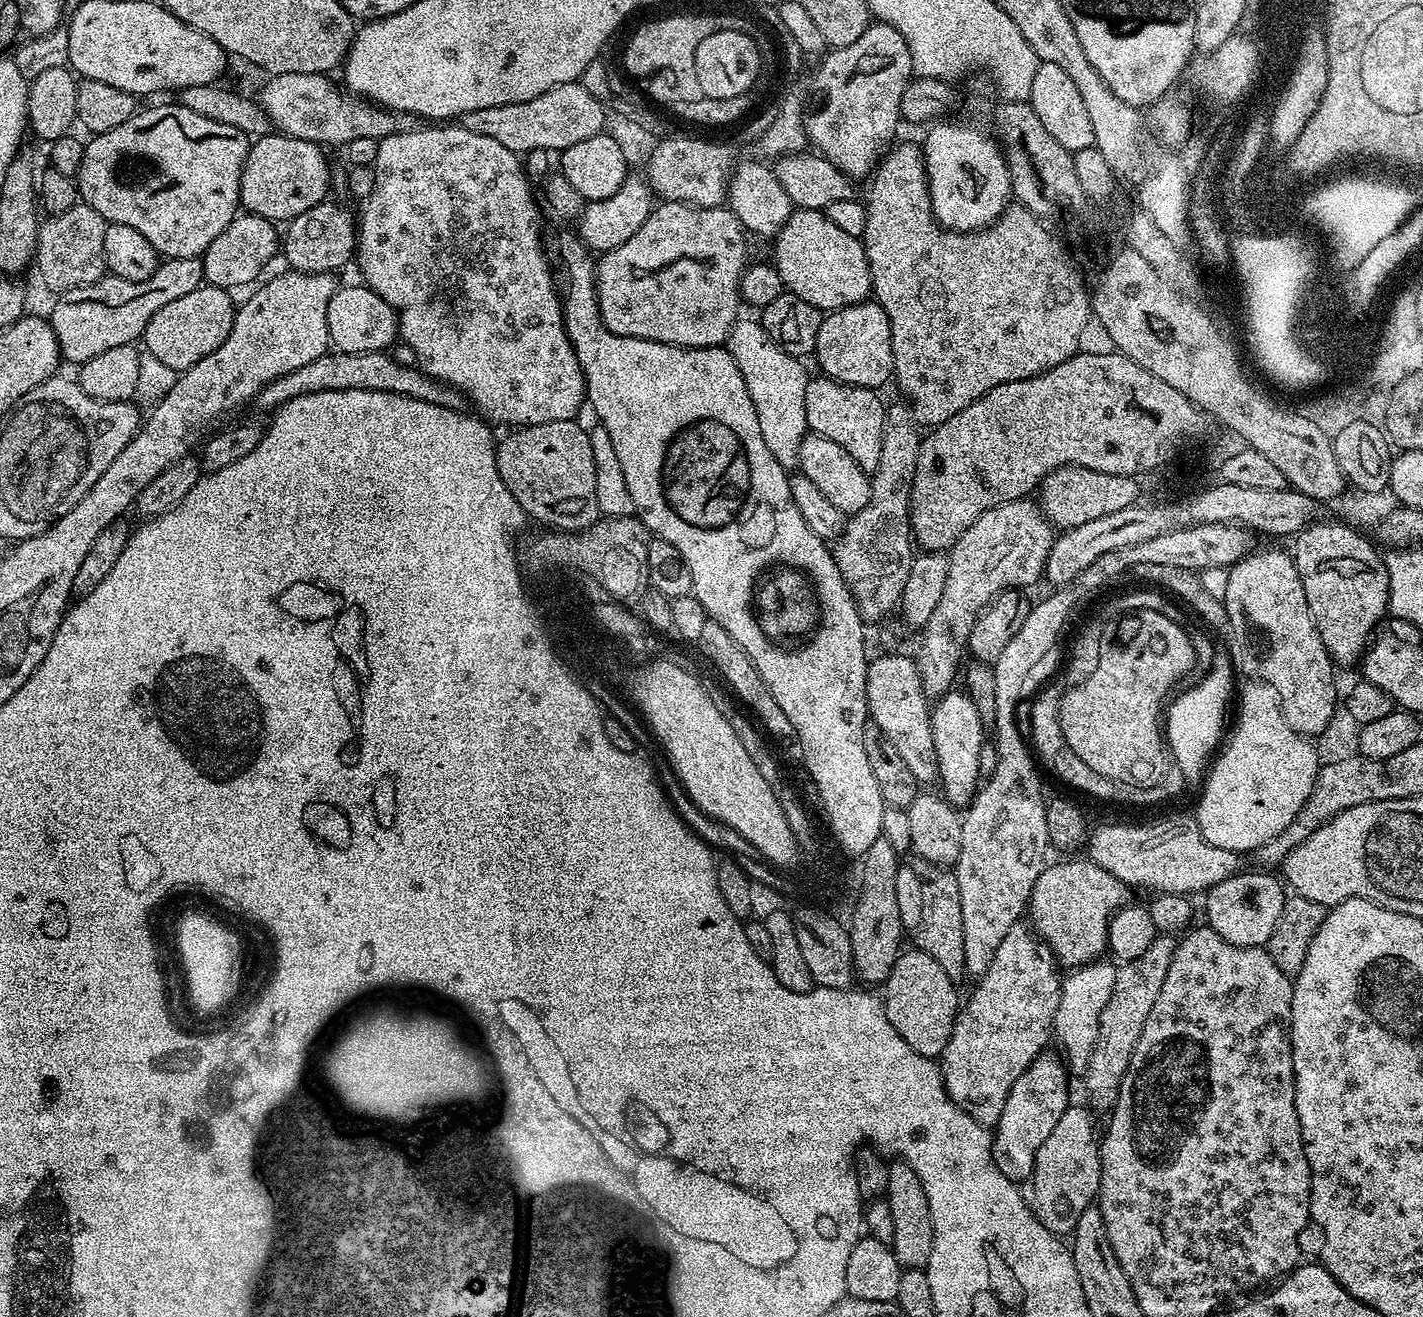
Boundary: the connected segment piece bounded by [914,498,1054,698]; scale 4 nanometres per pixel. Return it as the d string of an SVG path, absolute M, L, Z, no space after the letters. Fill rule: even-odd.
M1025 498L986 510L955 540L947 553L948 569L942 598L922 630L920 649L914 652L925 696L939 698L955 685L952 683L960 664L961 642L967 641L978 614L997 594L1028 590L1031 584L1042 580L1053 539L1053 525L1044 519L1031 499Z

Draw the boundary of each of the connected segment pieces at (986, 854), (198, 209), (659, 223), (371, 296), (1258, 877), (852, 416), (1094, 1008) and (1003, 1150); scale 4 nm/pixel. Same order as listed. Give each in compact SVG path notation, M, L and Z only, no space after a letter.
M1203 524L1202 526L1196 526L1194 528L1175 528L1173 532L1167 532L1166 534L1160 534L1158 538L1152 538L1146 542L1138 542L1134 546L1126 546L1122 550L1110 550L1106 554L1102 554L1102 558L1094 558L1094 562L1090 562L1090 566L1086 566L1086 570L1082 570L1082 574L1078 574L1078 578L1074 578L1068 584L1057 587L1052 590L1045 600L1040 600L1029 607L1028 613L1026 614L1026 622L1022 622L1022 627L1018 629L1018 634L1014 634L1014 638L1010 638L1010 643L1002 649L1002 654L998 654L996 663L993 667L994 681L995 681L995 713L990 728L996 731L996 738L994 738L994 745L997 750L997 765L994 769L992 776L987 777L983 781L982 787L977 791L976 795L972 797L972 803L967 805L966 811L963 813L960 829L962 830L962 846L960 847L960 853L956 859L954 865L954 875L958 882L958 898L962 898L962 943L964 943L966 949L966 958L964 959L964 971L969 977L978 978L986 970L986 966L990 966L990 961L994 959L994 950L998 950L998 945L1002 943L1002 938L1006 938L1006 934L1010 934L1010 930L1014 927L1017 922L1025 915L1028 907L1028 900L1032 897L1032 891L1034 890L1034 882L1038 882L1040 873L1044 871L1046 867L1046 859L1044 855L1050 852L1050 845L1048 842L1048 831L1046 830L1046 795L1040 789L1040 776L1036 773L1036 766L1038 767L1037 761L1034 759L1033 749L1030 747L1029 741L1026 739L1025 733L1020 733L1020 728L1016 725L1016 707L1023 702L1024 699L1027 701L1029 698L1035 697L1040 692L1042 685L1045 683L1046 677L1049 675L1046 670L1046 666L1042 662L1043 655L1051 647L1052 641L1055 640L1055 636L1059 633L1060 624L1064 621L1065 613L1068 613L1068 609L1072 608L1073 603L1077 601L1077 597L1087 597L1089 593L1093 592L1097 586L1103 588L1103 583L1108 580L1108 577L1117 570L1124 568L1125 564L1132 564L1133 561L1145 561L1151 560L1157 563L1157 566L1166 566L1170 568L1185 568L1189 570L1203 570L1206 568L1226 568L1229 569L1233 564L1237 564L1243 556L1248 555L1250 549L1253 547L1252 539L1254 539L1253 533L1249 529L1242 528L1238 524Z
M179 102L173 104L160 104L157 108L148 108L137 111L122 126L114 126L114 130L93 135L84 145L82 154L82 166L80 173L74 178L78 185L78 196L85 204L89 204L94 210L98 210L100 217L108 224L121 224L122 226L134 226L150 246L161 257L173 260L174 258L200 258L205 250L226 230L226 226L238 214L240 208L240 179L242 178L242 166L246 162L246 154L250 147L250 136L234 126L223 125L222 122L214 122L209 118L199 117L193 110L184 108Z
M673 200L657 203L646 218L646 222L642 222L638 234L634 234L634 238L629 238L628 241L622 242L622 246L603 253L595 261L596 297L598 298L602 322L611 332L619 336L633 336L643 340L653 340L659 344L673 344L683 348L715 348L723 345L728 339L728 333L731 332L733 324L738 319L736 311L742 308L740 276L744 273L746 267L745 237L746 233L744 227L740 224L740 219L727 206L696 208L692 204L679 204Z
M341 285L327 306L327 330L331 345L339 352L379 352L395 343L399 333L399 319L389 303L374 294L367 285Z
M1241 870L1235 876L1226 878L1208 889L1204 900L1204 912L1208 915L1207 927L1212 928L1226 942L1243 948L1264 948L1274 926L1282 914L1286 899L1286 888L1279 879L1271 876L1271 871L1247 872Z
M823 374L813 375L806 386L808 432L838 442L838 446L842 446L842 450L869 474L878 470L878 458L882 458L886 404L876 396L879 395L871 388L843 384Z
M1099 960L1073 969L1061 981L1059 1006L1055 1014L1053 1033L1056 1042L1062 1046L1063 1057L1071 1069L1076 1068L1080 1072L1087 1067L1094 1042L1097 1040L1098 1022L1102 1010L1110 1000L1115 977L1116 968L1106 963L1106 960Z
M1041 1054L1010 1086L1010 1098L1002 1106L1002 1118L994 1126L992 1157L1001 1174L1013 1182L1027 1181L1036 1169L1036 1155L1042 1142L1054 1130L1058 1118L1070 1107L1068 1100L1069 1069L1059 1055Z

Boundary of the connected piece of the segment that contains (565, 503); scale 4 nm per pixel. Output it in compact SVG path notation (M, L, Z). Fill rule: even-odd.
M563 420L520 426L509 431L512 433L496 446L498 474L502 474L506 490L514 494L525 517L533 516L538 523L549 524L549 529L557 532L583 532L601 519L594 494L594 450L590 450L588 432L578 425L576 420Z

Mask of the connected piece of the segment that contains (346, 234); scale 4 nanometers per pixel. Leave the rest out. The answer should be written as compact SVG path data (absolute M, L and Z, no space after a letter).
M325 202L318 206L310 206L306 214L298 214L293 220L287 221L282 232L282 256L288 259L287 267L294 272L326 272L335 273L335 268L340 268L349 259L353 259L358 247L358 224L344 208L336 204Z

